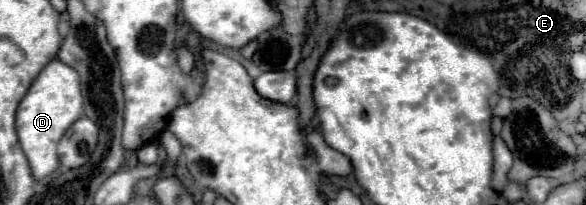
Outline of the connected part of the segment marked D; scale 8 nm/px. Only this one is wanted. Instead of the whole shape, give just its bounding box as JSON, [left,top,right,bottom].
[16,59,82,179]

